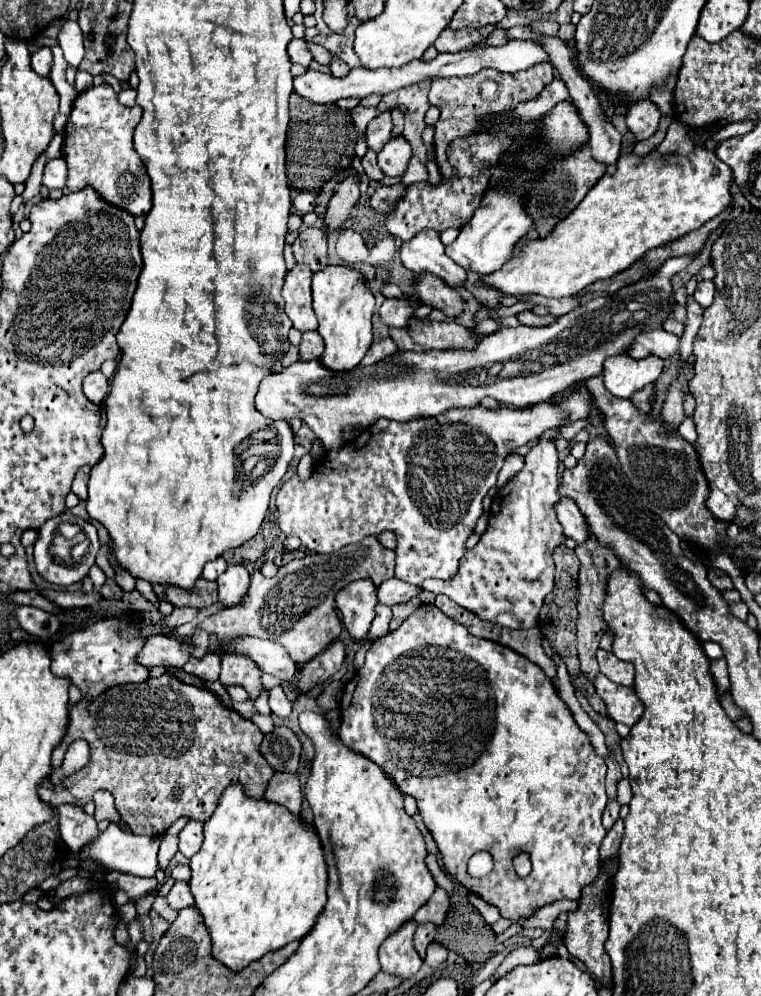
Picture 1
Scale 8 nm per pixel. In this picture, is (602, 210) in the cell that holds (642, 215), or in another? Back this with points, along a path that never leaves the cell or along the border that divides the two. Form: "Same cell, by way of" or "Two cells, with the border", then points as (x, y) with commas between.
Same cell, by way of (615, 221)

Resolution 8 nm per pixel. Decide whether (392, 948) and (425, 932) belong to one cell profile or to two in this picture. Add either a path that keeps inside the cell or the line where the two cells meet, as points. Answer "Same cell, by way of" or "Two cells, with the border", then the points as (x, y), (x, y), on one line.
Two cells, with the border (418, 922), (415, 934), (413, 935), (413, 943), (414, 948), (417, 950), (419, 956), (424, 958)

